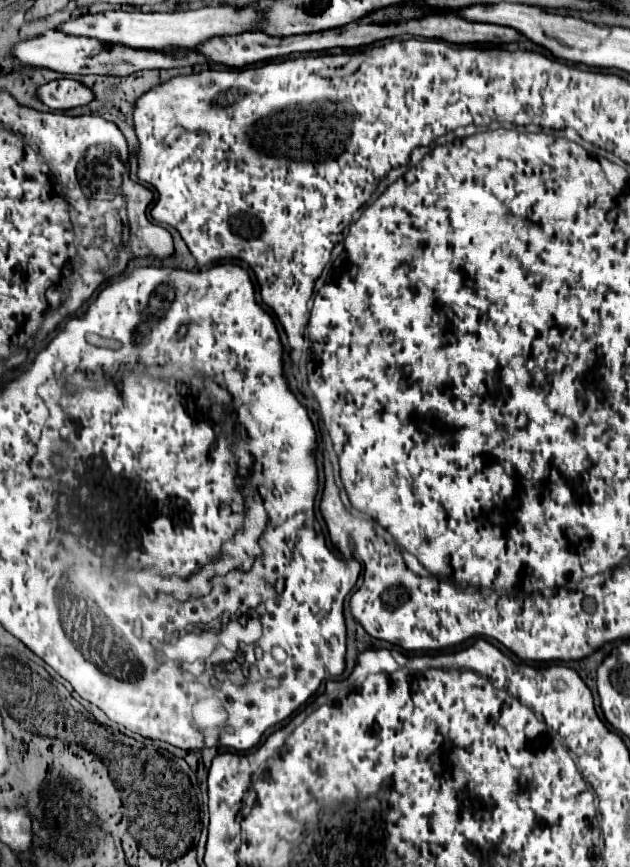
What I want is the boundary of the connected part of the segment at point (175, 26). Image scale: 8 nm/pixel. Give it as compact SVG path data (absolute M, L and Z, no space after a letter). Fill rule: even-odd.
M208 5L196 11L178 11L178 13L126 13L126 11L106 11L96 15L80 15L66 23L58 25L58 31L64 35L92 37L106 47L122 45L130 49L166 49L166 47L188 47L210 39L212 35L238 35L246 29L254 29L258 13L256 9L230 9L228 5Z

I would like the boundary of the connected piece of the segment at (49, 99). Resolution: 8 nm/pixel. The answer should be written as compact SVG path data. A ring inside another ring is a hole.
M56 79L42 85L36 97L52 111L68 111L92 101L92 91L72 79Z

